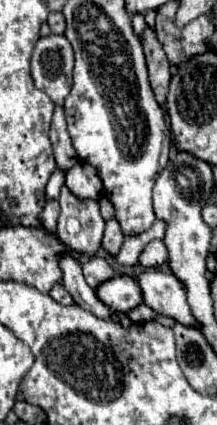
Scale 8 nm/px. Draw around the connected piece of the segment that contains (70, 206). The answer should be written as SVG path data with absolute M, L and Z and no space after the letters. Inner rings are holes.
M65 185L61 187L59 201L61 201L61 217L57 225L57 237L75 253L95 255L97 249L101 247L103 227L105 227L99 203L77 199ZM69 219L79 221L79 231L75 235L67 231Z

